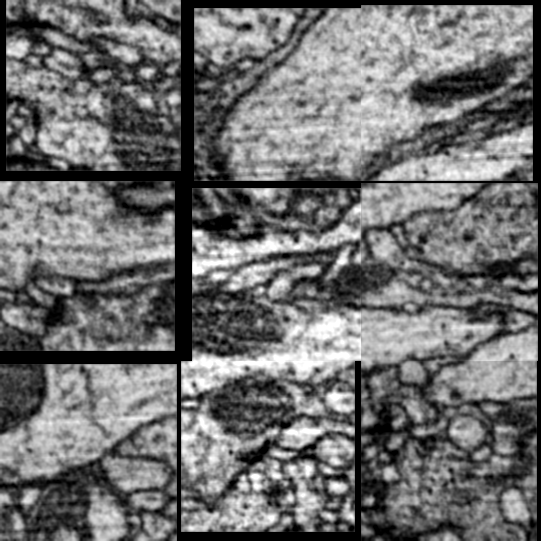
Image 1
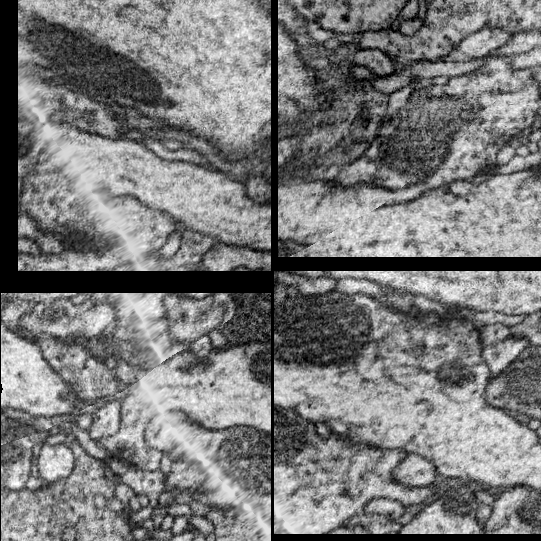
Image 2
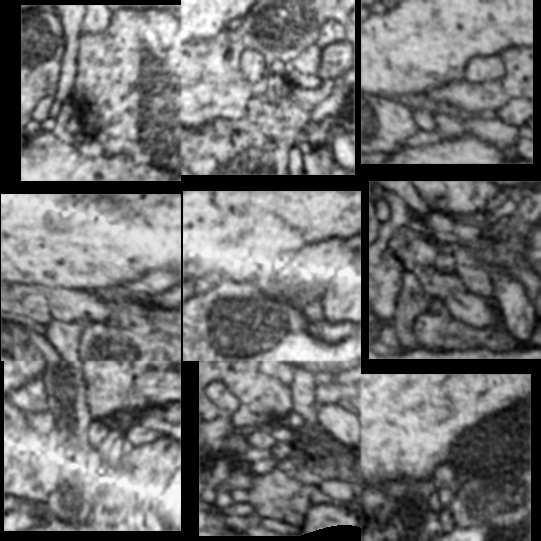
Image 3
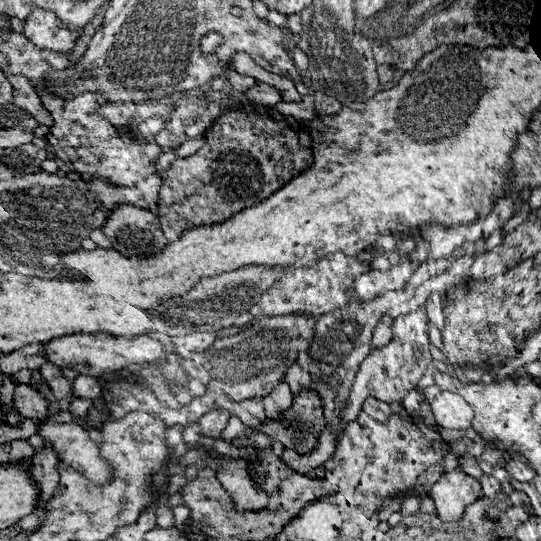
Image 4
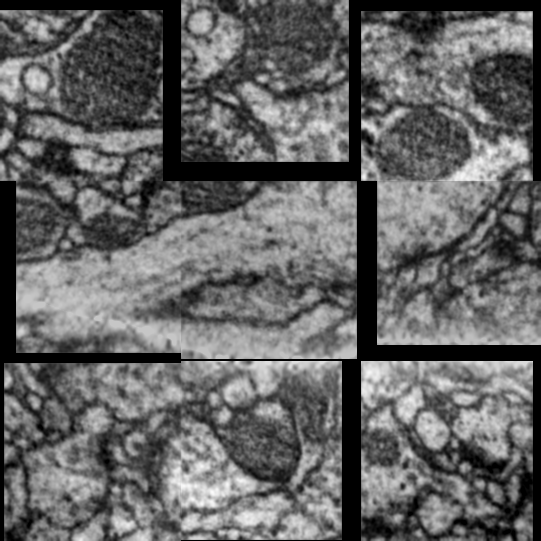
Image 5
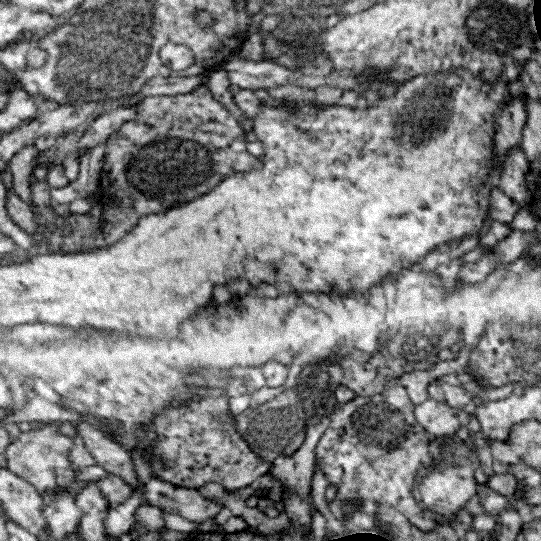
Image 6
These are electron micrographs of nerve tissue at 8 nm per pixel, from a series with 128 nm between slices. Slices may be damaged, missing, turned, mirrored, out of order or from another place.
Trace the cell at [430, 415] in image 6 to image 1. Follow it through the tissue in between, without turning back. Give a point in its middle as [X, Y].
[467, 432]

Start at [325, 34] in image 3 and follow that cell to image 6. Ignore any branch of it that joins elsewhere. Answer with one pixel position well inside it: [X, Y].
[277, 374]

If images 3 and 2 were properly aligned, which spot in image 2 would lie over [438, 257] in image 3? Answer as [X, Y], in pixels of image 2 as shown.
[350, 77]

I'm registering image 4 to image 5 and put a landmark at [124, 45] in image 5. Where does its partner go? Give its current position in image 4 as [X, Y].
[159, 16]

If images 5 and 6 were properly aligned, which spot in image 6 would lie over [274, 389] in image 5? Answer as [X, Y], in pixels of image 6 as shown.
[283, 388]

